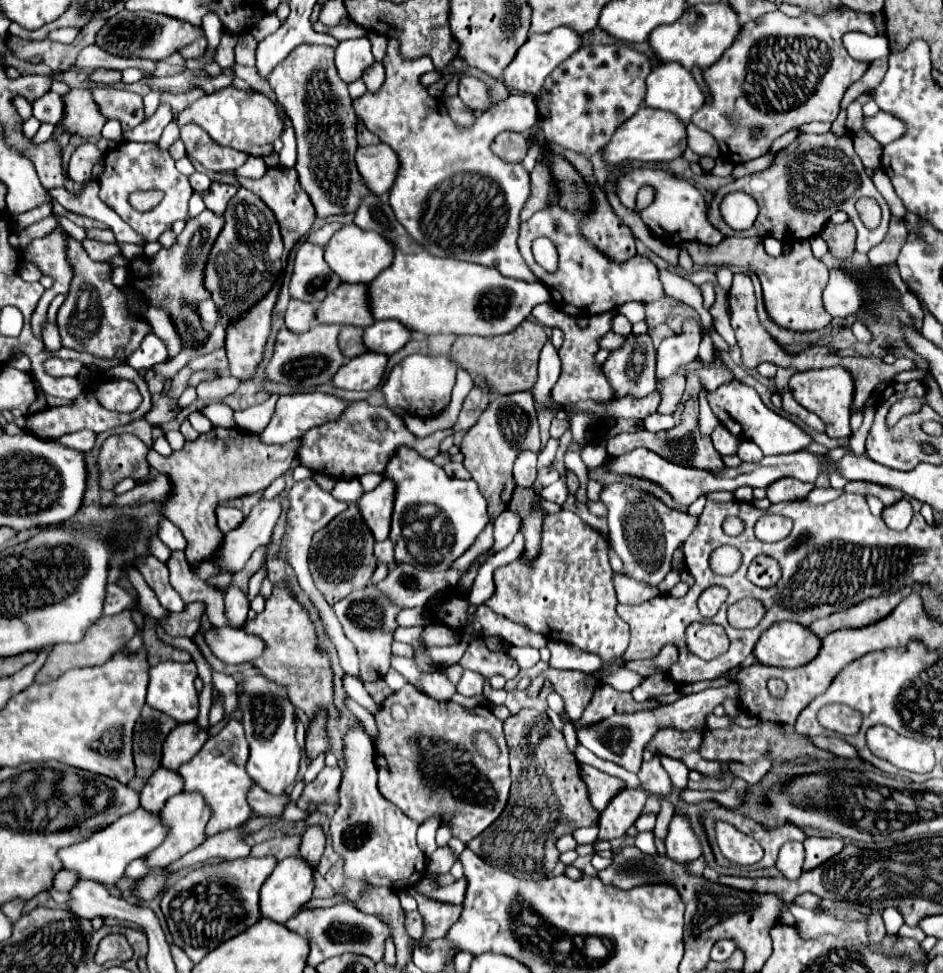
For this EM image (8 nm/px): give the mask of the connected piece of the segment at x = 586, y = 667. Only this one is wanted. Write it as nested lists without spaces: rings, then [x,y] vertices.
[[[549,640],[547,647],[551,653],[549,665],[552,668],[593,673],[603,666],[601,659],[593,659],[591,653],[578,650],[571,644]]]

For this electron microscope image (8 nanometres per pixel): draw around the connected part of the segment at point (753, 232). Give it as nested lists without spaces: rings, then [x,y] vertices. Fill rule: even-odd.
[[[831,132],[827,134],[799,134],[787,148],[777,152],[773,164],[761,172],[749,174],[745,178],[733,180],[729,186],[719,188],[713,194],[713,200],[707,210],[709,222],[721,230],[723,236],[737,236],[737,238],[777,238],[777,240],[789,240],[791,244],[797,240],[809,240],[811,236],[817,236],[829,216],[837,210],[846,212],[849,220],[855,224],[857,231],[856,250],[867,254],[871,248],[879,244],[885,238],[889,227],[889,206],[871,182],[871,178],[865,174],[865,168],[861,164],[861,158],[853,150],[851,136],[837,138]],[[733,190],[743,190],[755,198],[759,204],[759,216],[753,224],[753,228],[737,232],[729,228],[719,218],[719,202],[725,194]],[[863,196],[875,198],[882,212],[881,224],[875,230],[867,230],[855,210],[855,202]]]

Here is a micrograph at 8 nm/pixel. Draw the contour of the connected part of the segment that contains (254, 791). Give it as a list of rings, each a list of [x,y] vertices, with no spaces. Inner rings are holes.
[[[253,784],[253,788],[249,788],[249,806],[255,814],[281,814],[283,806],[291,800],[289,796],[271,796],[267,794],[263,788],[259,788],[259,784]]]

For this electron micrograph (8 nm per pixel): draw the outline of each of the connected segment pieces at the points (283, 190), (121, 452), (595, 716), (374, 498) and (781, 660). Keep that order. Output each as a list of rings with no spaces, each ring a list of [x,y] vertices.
[[[283,166],[267,168],[267,172],[261,178],[243,178],[237,172],[221,172],[221,174],[235,176],[241,186],[245,186],[251,192],[255,192],[273,210],[273,214],[277,218],[277,224],[281,228],[281,236],[283,236],[283,244],[285,244],[285,254],[289,254],[289,250],[297,244],[297,240],[307,236],[307,232],[311,230],[311,224],[315,222],[315,210],[313,210],[313,204],[311,204],[307,192],[299,186],[297,172],[293,168],[283,168]]]
[[[135,434],[109,436],[99,452],[99,486],[103,490],[113,490],[113,486],[123,478],[133,478],[135,482],[149,476],[147,444]]]
[[[605,684],[601,686],[589,706],[585,708],[581,720],[575,724],[575,728],[579,728],[579,724],[595,724],[607,716],[613,716],[613,714],[621,714],[621,712],[631,712],[631,710],[641,710],[641,708],[653,708],[655,702],[643,702],[643,704],[637,704],[631,696],[631,692],[619,692],[615,690],[613,686]]]
[[[383,480],[375,490],[365,492],[359,498],[359,512],[365,524],[369,524],[369,530],[373,532],[377,542],[389,536],[391,510],[393,510],[393,482],[391,480]]]
[[[781,622],[761,634],[753,648],[753,656],[765,666],[795,668],[813,660],[819,648],[821,640],[813,636],[809,628],[797,622]]]

